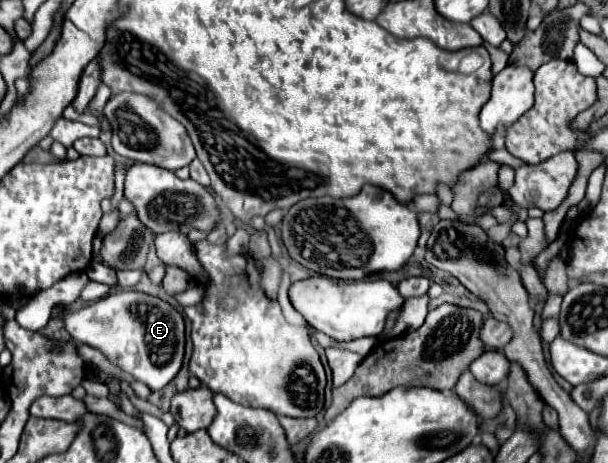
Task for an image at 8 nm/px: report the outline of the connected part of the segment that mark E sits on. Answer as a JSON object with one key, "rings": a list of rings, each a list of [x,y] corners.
{"rings":[[[115,291],[83,309],[69,311],[67,307],[63,307],[53,309],[51,313],[65,313],[65,329],[77,343],[87,343],[99,349],[111,363],[119,365],[125,373],[131,373],[137,381],[147,383],[153,391],[163,389],[181,369],[185,353],[185,321],[173,305],[169,305],[159,297],[141,291]]]}

